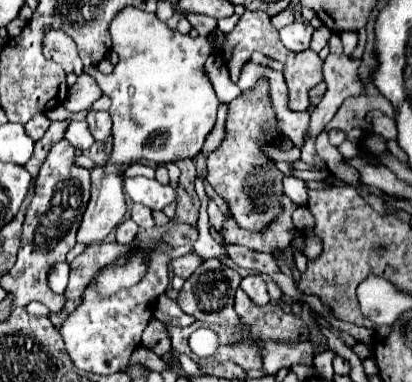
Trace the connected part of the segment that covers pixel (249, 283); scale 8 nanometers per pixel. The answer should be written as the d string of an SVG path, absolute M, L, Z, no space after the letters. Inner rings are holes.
M246 275L240 283L240 289L256 303L256 305L266 305L270 301L268 291L266 291L266 283L262 281L260 275Z

